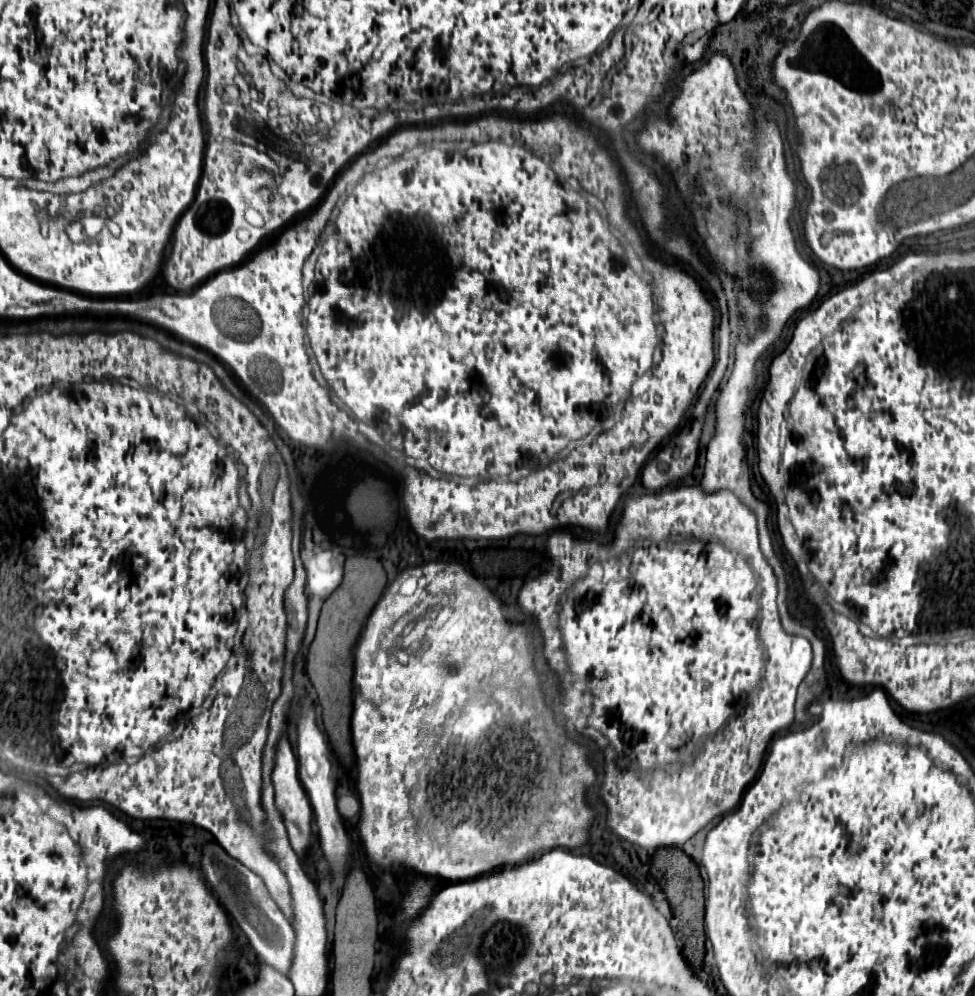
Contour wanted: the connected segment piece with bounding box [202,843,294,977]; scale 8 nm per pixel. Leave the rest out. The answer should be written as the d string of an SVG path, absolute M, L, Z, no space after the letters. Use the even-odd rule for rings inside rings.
M208 843L202 849L202 871L208 883L212 885L214 893L218 895L220 903L226 907L226 911L234 917L234 921L240 925L240 929L246 933L250 945L258 953L258 957L274 967L276 971L284 973L288 977L288 971L292 967L294 957L294 931L290 929L288 921L276 907L276 903L270 899L262 879L252 873L248 867L244 867L240 861L232 859L218 843Z

